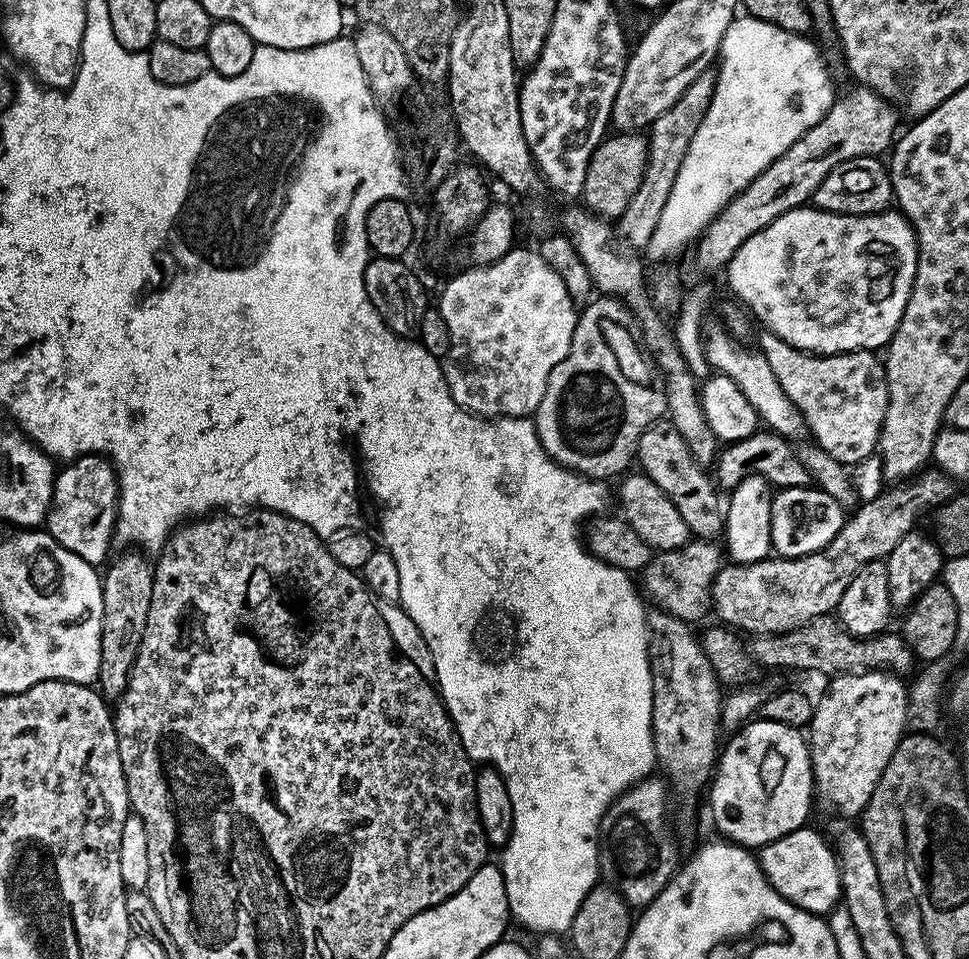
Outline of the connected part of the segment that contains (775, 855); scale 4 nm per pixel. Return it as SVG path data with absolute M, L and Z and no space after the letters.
M805 826L765 844L759 849L760 868L766 874L770 886L782 894L794 906L823 917L832 907L841 903L840 865L836 862L833 845L812 826Z

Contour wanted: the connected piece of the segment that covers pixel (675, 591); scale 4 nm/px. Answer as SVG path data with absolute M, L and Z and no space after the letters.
M692 538L678 549L656 552L652 561L639 573L638 584L643 595L649 601L652 599L659 611L668 612L674 618L697 622L707 612L713 611L712 583L721 566L722 548L716 540Z

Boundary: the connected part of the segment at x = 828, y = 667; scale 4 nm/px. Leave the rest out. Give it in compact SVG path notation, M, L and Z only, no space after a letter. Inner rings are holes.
M832 614L819 615L794 630L775 635L755 635L748 649L760 665L770 668L794 668L812 670L828 675L828 678L862 671L892 671L904 676L914 665L914 657L901 633L886 630L877 636L854 637L844 630L839 619Z

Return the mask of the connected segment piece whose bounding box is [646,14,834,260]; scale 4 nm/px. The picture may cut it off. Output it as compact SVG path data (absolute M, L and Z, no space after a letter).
M747 14L733 20L720 43L714 96L702 118L702 126L698 126L698 134L694 134L694 142L690 142L690 150L686 150L686 158L682 158L682 170L678 170L678 178L674 178L674 190L670 190L670 198L666 198L666 206L662 206L662 218L658 218L654 234L650 234L647 255L664 260L682 251L688 243L699 241L708 223L741 190L830 111L833 99L828 68L819 50L805 35L788 32L770 21Z

